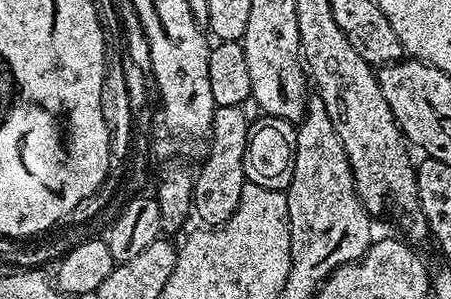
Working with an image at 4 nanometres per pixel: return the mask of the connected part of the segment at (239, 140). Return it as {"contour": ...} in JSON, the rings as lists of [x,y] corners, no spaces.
{"contour":[[[243,106],[239,107],[217,107],[212,118],[212,133],[206,144],[206,154],[203,156],[204,164],[200,172],[195,172],[192,185],[192,211],[201,219],[201,224],[209,228],[220,227],[230,221],[231,215],[238,207],[239,197],[245,185],[244,178],[244,154],[246,153],[246,137],[248,136],[248,124],[250,115],[244,112]]]}

